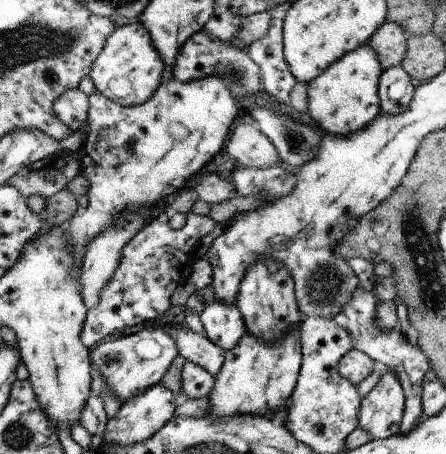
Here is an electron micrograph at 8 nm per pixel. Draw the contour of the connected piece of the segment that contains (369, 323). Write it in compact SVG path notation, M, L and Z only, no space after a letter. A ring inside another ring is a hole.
M359 287L353 293L353 299L349 303L345 303L345 307L341 309L341 313L345 315L345 323L347 323L347 332L352 337L353 345L368 356L372 356L374 360L381 361L389 371L393 371L400 379L401 387L404 387L404 396L407 402L404 404L404 417L401 422L401 435L411 433L417 425L421 425L424 419L422 409L422 391L423 381L425 381L425 374L429 371L430 361L419 349L417 345L413 345L409 338L403 335L403 332L397 329L379 329L377 323L377 305L381 303L377 294L369 293L362 287Z

